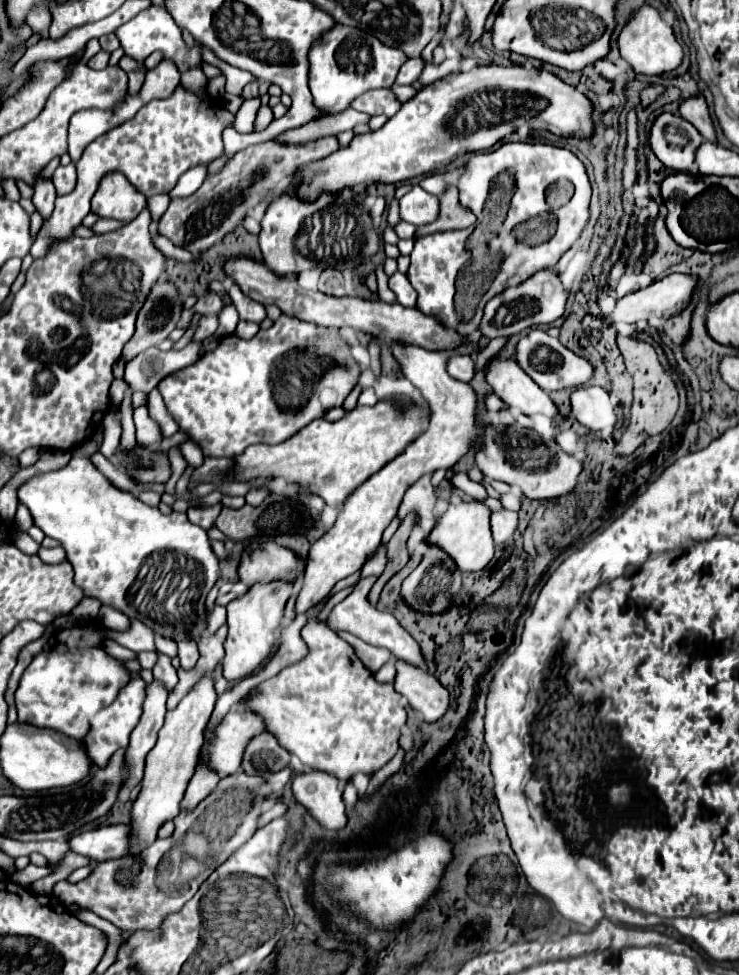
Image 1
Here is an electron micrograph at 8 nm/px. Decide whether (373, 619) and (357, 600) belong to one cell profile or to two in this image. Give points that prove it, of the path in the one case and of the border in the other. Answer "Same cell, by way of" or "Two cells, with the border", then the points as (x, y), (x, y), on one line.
Same cell, by way of (367, 610)

